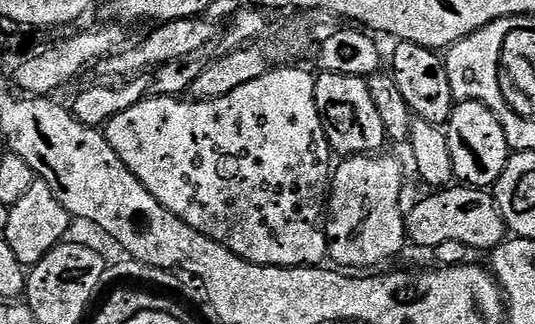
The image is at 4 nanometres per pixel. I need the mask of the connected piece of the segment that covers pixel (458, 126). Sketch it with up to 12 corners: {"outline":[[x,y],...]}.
{"outline":[[483,102],[456,104],[447,122],[455,181],[495,187],[510,157]]}

